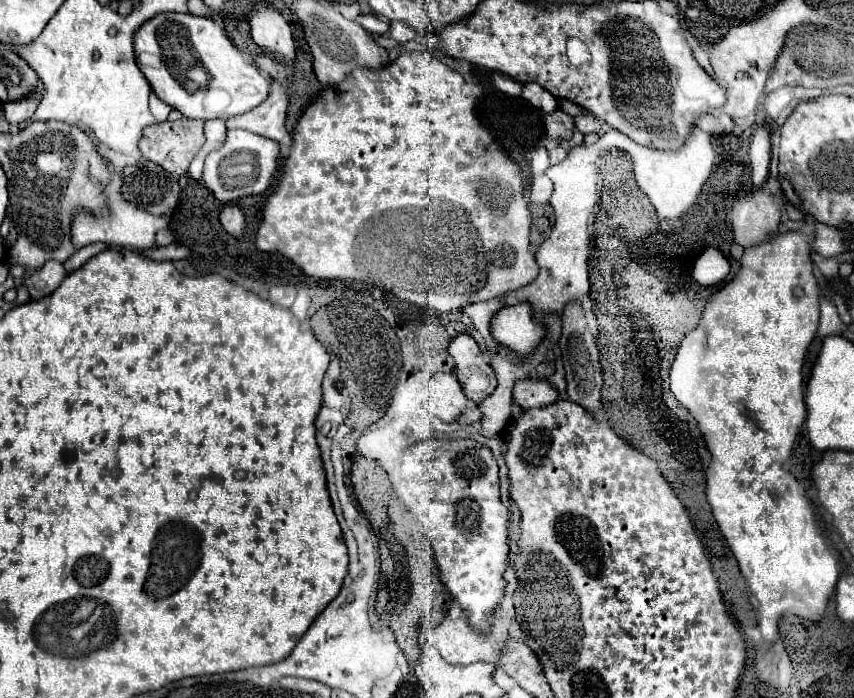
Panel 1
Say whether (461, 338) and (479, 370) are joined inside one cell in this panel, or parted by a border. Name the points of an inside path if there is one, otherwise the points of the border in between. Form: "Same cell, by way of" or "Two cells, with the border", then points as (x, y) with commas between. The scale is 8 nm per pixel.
Same cell, by way of (469, 356)

